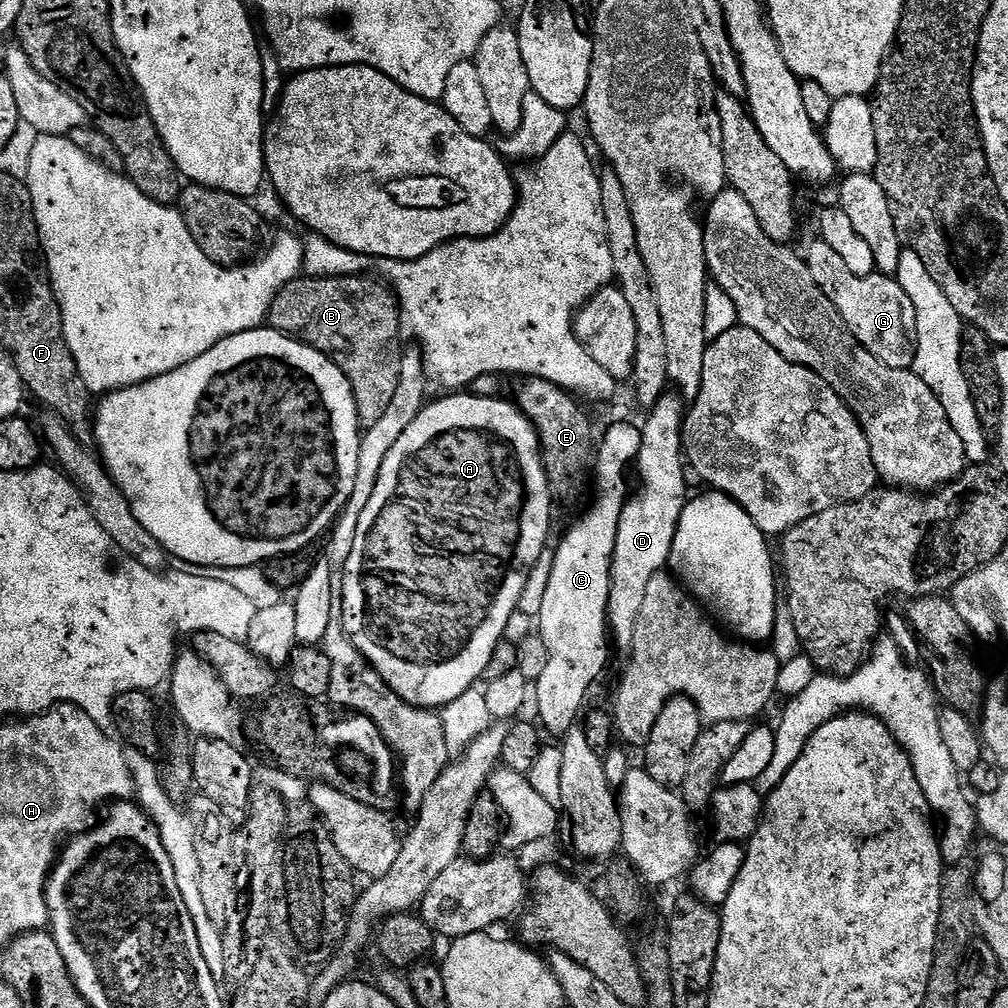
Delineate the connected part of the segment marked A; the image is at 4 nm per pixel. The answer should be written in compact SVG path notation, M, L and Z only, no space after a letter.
M467 394L445 396L448 396L445 400L433 399L425 403L418 418L410 422L406 434L402 434L390 454L386 454L386 462L382 462L382 474L378 474L378 486L374 486L374 494L370 494L370 502L366 502L362 518L358 518L354 550L350 550L350 558L342 569L342 610L346 634L368 660L368 665L387 682L390 690L394 690L394 694L398 694L415 708L429 710L442 710L450 702L454 702L454 698L462 698L466 690L477 687L486 666L490 666L490 654L494 654L494 646L498 646L504 639L510 614L517 612L520 607L528 575L534 570L540 555L549 547L548 531L554 521L554 501L540 454L540 436L536 433L536 427L524 417L524 413L515 403L508 401L507 404L507 399L504 398Z

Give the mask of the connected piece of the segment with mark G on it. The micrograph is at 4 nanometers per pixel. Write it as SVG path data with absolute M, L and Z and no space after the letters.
M813 240L808 248L808 256L806 255L810 278L814 278L822 294L826 294L826 298L834 302L838 314L856 335L856 341L886 366L911 369L916 354L916 310L898 280L879 274L850 274L842 258L838 258L838 254L834 254L834 250L830 250L824 240Z

